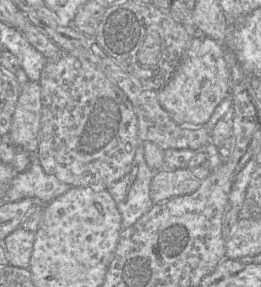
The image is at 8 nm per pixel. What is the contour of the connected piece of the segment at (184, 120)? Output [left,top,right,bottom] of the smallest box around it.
[157,33,230,126]

